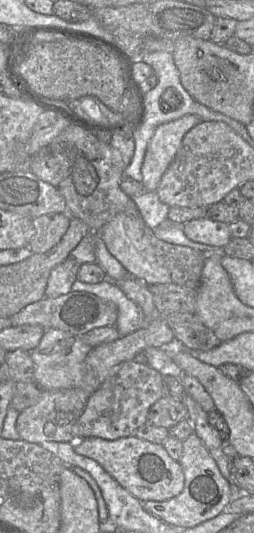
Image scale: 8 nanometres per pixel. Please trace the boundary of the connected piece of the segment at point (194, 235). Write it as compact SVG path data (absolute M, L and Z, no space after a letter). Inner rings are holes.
M208 217L194 219L183 224L183 232L194 242L224 248L232 238L229 224Z

